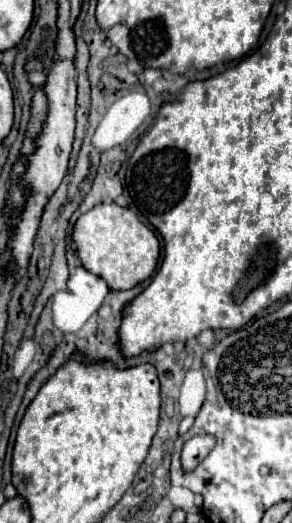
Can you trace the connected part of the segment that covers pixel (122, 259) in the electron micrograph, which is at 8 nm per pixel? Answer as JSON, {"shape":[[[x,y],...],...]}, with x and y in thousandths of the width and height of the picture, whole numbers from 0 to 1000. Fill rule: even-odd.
{"shape":[[[349,388],[315,396],[301,407],[274,411],[274,419],[253,430],[253,449],[247,449],[260,472],[267,472],[267,491],[281,507],[349,530],[377,553],[397,556],[432,556],[486,537],[500,537],[548,491],[548,461],[534,446],[500,434],[459,403],[438,396],[411,396],[397,388]]]}

